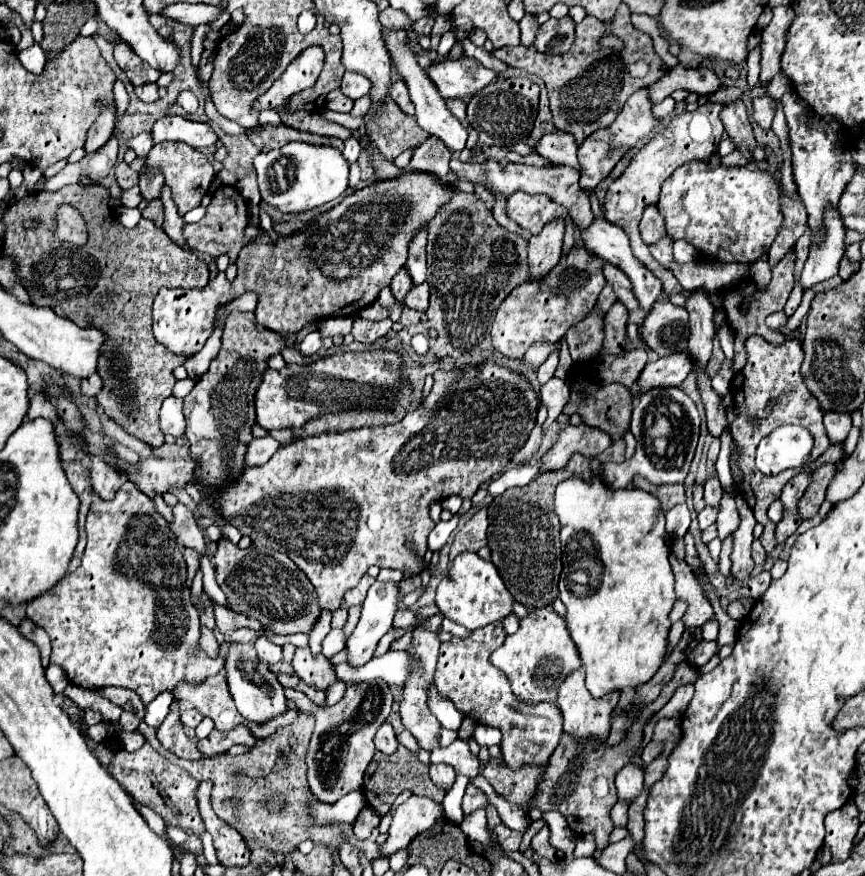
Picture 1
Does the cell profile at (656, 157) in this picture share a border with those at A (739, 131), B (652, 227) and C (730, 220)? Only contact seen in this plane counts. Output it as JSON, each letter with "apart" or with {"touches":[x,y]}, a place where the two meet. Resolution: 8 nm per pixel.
{"A":{"touches":[721,119]},"B":{"touches":[639,222]},"C":{"touches":[674,171]}}

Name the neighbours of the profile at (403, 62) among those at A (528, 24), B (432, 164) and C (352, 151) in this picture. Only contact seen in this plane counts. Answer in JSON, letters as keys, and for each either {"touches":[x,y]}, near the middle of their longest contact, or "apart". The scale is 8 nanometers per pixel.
{"A":"apart","B":{"touches":[442,142]},"C":"apart"}

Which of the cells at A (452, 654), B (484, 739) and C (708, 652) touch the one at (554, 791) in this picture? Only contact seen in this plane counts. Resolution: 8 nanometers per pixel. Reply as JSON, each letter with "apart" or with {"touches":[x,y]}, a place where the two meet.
{"A":{"touches":[553,752]},"B":"apart","C":{"touches":[692,664]}}

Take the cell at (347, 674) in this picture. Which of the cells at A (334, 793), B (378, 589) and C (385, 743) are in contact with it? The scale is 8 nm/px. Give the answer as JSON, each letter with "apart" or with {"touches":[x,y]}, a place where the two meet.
{"A":{"touches":[375,680]},"B":{"touches":[351,666]},"C":"apart"}

